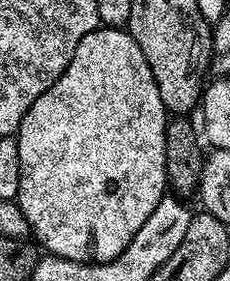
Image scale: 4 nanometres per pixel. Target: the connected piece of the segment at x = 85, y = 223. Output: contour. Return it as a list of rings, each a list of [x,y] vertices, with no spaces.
[[[100,28],[89,32],[81,44],[73,52],[73,60],[61,72],[59,79],[52,84],[25,112],[17,131],[19,155],[21,156],[21,184],[17,203],[30,226],[30,233],[48,255],[73,260],[74,262],[108,262],[125,252],[129,240],[141,232],[145,220],[153,216],[153,208],[168,193],[166,172],[166,126],[169,115],[161,100],[161,92],[157,92],[157,80],[153,80],[153,72],[149,68],[149,60],[145,60],[141,48],[137,48],[137,40],[123,28]]]

